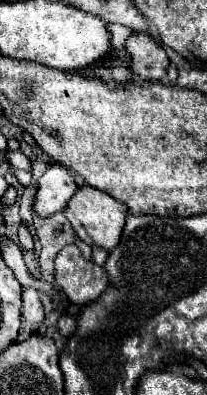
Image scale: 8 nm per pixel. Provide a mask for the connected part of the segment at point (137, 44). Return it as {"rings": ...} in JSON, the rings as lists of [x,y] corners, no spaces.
{"rings":[[[135,32],[127,40],[125,50],[133,60],[133,72],[143,80],[161,82],[167,76],[171,60],[167,52],[147,32]]]}

